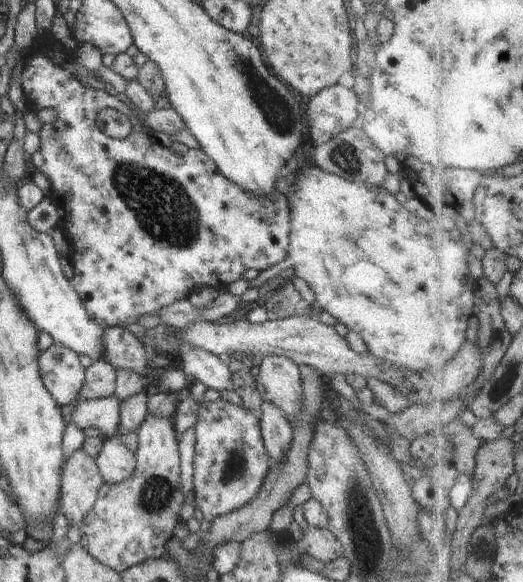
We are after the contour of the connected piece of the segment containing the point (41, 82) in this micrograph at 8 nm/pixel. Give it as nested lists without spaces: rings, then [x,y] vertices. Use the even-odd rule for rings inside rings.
[[[44,38],[42,39],[42,42],[36,42],[33,46],[28,48],[28,53],[25,56],[25,63],[22,71],[22,89],[23,89],[23,94],[27,100],[27,103],[29,106],[33,107],[34,109],[41,110],[41,109],[53,109],[54,111],[57,112],[57,117],[52,120],[50,124],[43,124],[40,131],[37,133],[38,136],[40,137],[40,147],[39,149],[31,155],[31,162],[34,167],[38,171],[41,171],[50,179],[50,183],[52,183],[52,201],[55,203],[55,205],[58,207],[58,215],[60,219],[58,220],[57,227],[62,229],[64,231],[64,235],[66,237],[70,237],[70,243],[68,243],[69,246],[69,252],[67,254],[67,259],[71,262],[72,267],[74,267],[74,274],[73,277],[70,278],[70,285],[72,285],[72,289],[76,291],[78,294],[78,297],[80,297],[80,301],[82,301],[82,305],[86,307],[86,311],[88,311],[88,315],[92,316],[92,319],[96,320],[96,323],[100,324],[100,327],[103,327],[104,329],[112,327],[112,326],[120,326],[120,327],[125,327],[125,325],[128,325],[128,323],[138,323],[138,319],[146,314],[150,315],[150,313],[154,313],[158,311],[159,309],[162,309],[164,306],[169,306],[172,305],[173,303],[176,303],[176,301],[180,300],[186,300],[186,299],[191,299],[195,300],[197,298],[198,294],[198,289],[204,289],[206,287],[214,287],[217,290],[225,289],[230,283],[234,283],[237,279],[240,279],[242,275],[248,271],[248,269],[258,269],[258,270],[264,270],[268,269],[270,267],[273,267],[275,270],[278,268],[279,263],[282,263],[288,255],[288,245],[289,245],[289,235],[290,235],[290,214],[289,214],[289,209],[287,206],[287,201],[286,201],[286,196],[280,193],[280,191],[274,191],[272,195],[268,195],[268,197],[256,197],[256,195],[250,195],[250,193],[244,193],[236,183],[230,183],[228,179],[224,177],[224,175],[220,175],[220,172],[216,169],[216,165],[212,163],[212,159],[208,157],[203,151],[201,150],[196,150],[196,149],[191,149],[188,148],[188,153],[185,156],[179,155],[174,153],[170,148],[166,148],[160,143],[157,143],[157,141],[153,138],[151,134],[144,133],[142,131],[142,122],[138,121],[136,119],[136,115],[132,113],[132,109],[130,109],[130,106],[126,102],[126,100],[118,100],[116,97],[112,97],[110,94],[107,94],[103,90],[97,90],[95,88],[91,87],[85,87],[82,85],[82,82],[78,81],[75,76],[68,71],[68,69],[64,69],[63,64],[58,64],[54,63],[52,59],[50,59],[49,54],[55,49],[57,46],[51,42],[49,38]],[[104,108],[112,108],[118,110],[120,113],[123,113],[124,115],[128,116],[128,119],[134,123],[134,131],[126,139],[114,139],[114,138],[109,138],[107,135],[104,135],[103,131],[100,131],[100,128],[97,126],[96,119],[97,119],[97,114],[99,111],[102,111]]]

